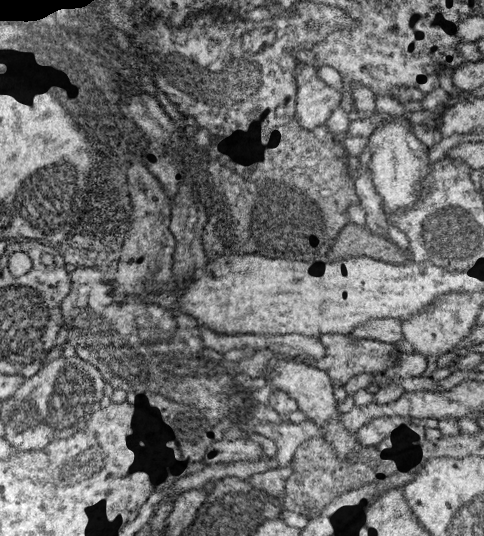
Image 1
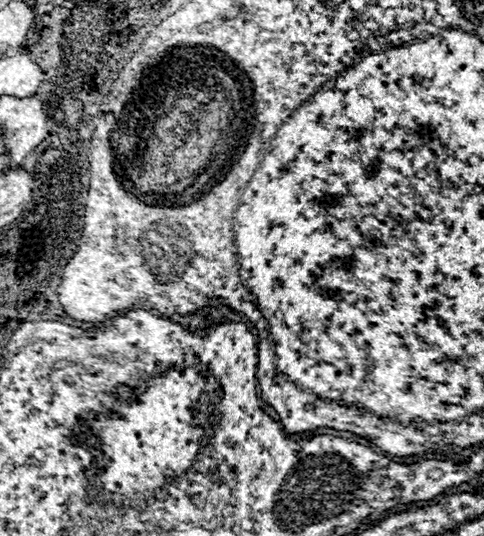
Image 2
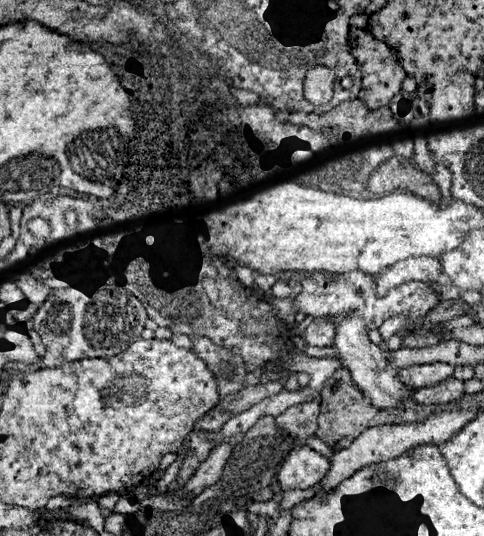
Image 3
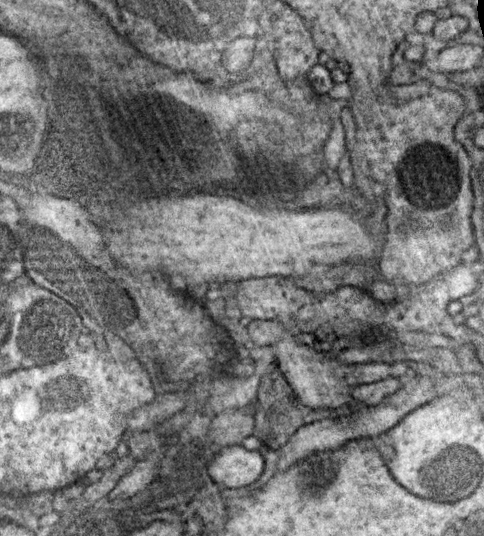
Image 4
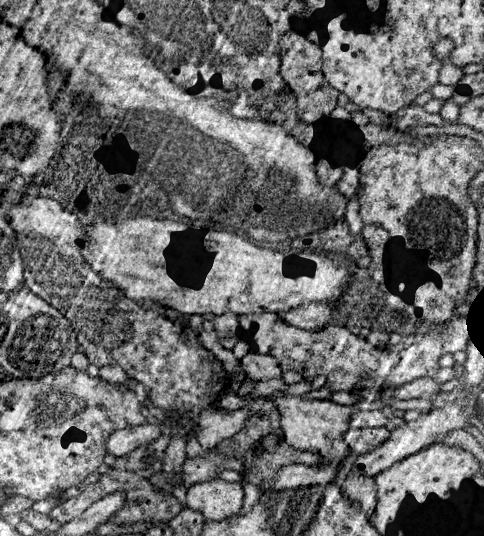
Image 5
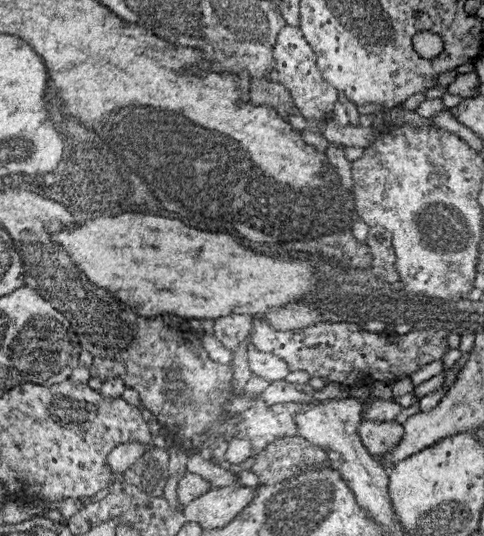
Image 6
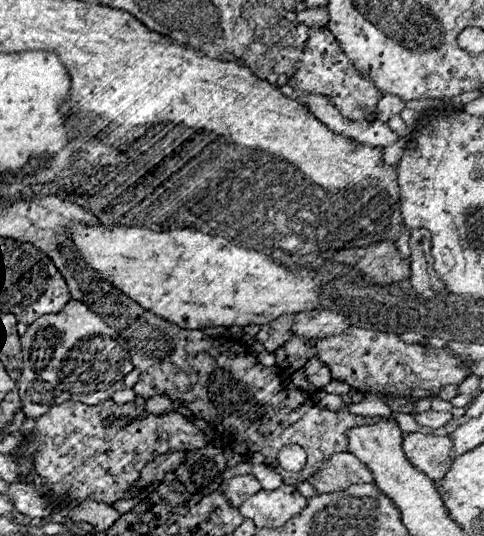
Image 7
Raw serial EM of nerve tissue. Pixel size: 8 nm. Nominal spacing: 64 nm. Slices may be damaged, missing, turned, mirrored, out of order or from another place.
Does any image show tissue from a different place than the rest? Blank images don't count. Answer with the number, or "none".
2

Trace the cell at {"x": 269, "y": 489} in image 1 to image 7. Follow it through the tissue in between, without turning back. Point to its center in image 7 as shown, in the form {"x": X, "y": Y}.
{"x": 236, "y": 491}

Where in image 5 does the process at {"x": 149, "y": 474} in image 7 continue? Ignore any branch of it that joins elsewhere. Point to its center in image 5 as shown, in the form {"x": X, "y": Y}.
{"x": 120, "y": 443}

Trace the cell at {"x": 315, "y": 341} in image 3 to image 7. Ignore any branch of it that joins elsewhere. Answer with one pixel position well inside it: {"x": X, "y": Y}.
{"x": 316, "y": 374}

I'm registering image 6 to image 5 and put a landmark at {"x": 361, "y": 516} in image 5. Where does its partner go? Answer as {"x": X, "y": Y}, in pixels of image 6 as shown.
{"x": 372, "y": 509}

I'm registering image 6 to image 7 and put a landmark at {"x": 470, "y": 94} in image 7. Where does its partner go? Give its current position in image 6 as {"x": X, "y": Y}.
{"x": 425, "y": 97}

